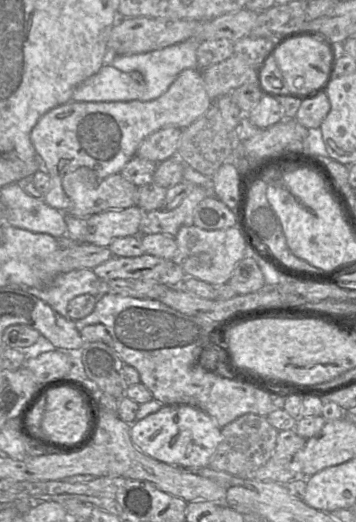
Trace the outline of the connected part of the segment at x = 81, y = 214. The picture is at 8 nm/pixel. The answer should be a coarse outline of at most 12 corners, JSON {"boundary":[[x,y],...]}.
{"boundary":[[80,167],[64,175],[69,213],[88,218],[137,204],[120,173],[99,179]]}

